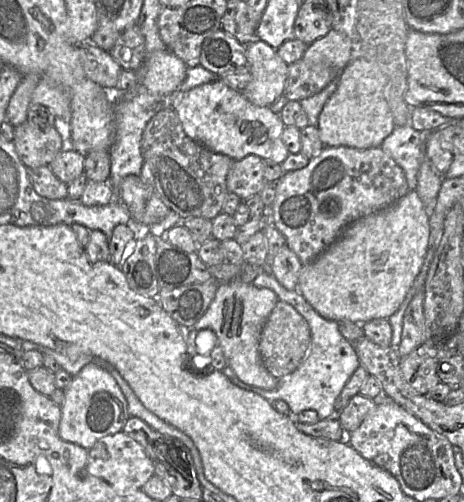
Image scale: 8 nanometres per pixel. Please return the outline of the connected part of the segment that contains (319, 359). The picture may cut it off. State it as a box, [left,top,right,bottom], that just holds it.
[221,272,360,420]

